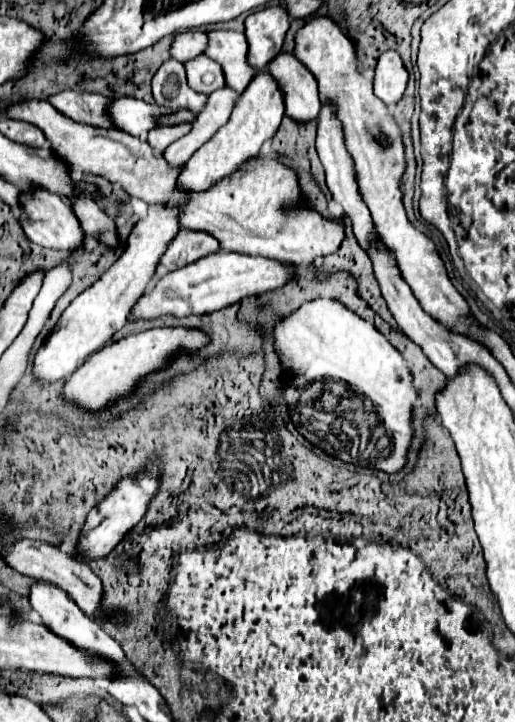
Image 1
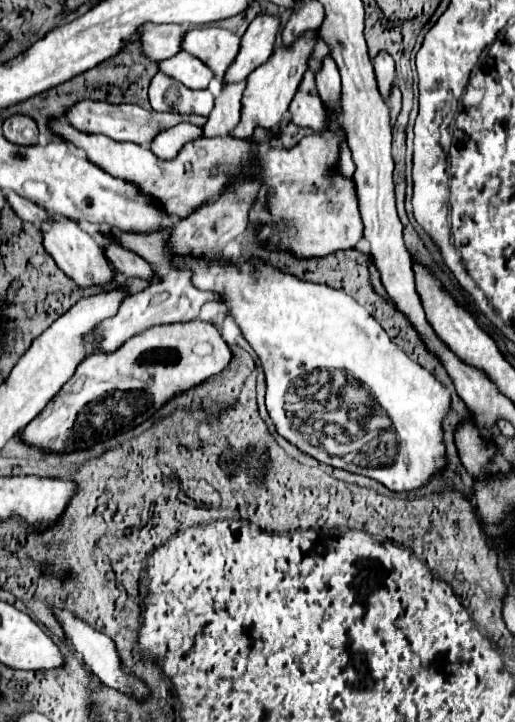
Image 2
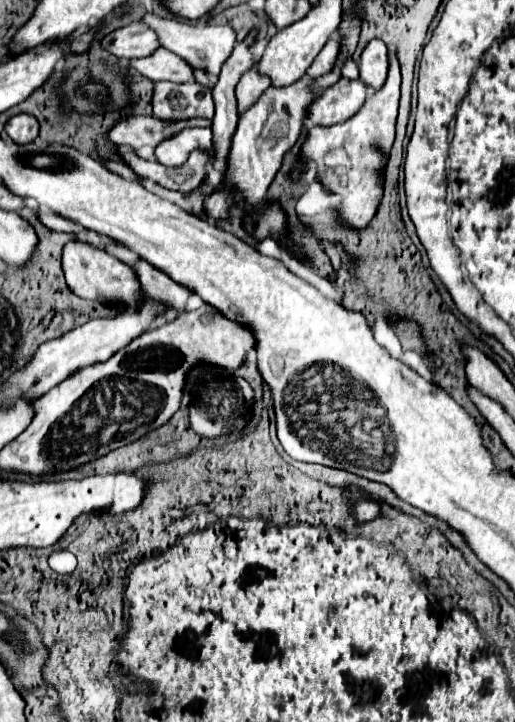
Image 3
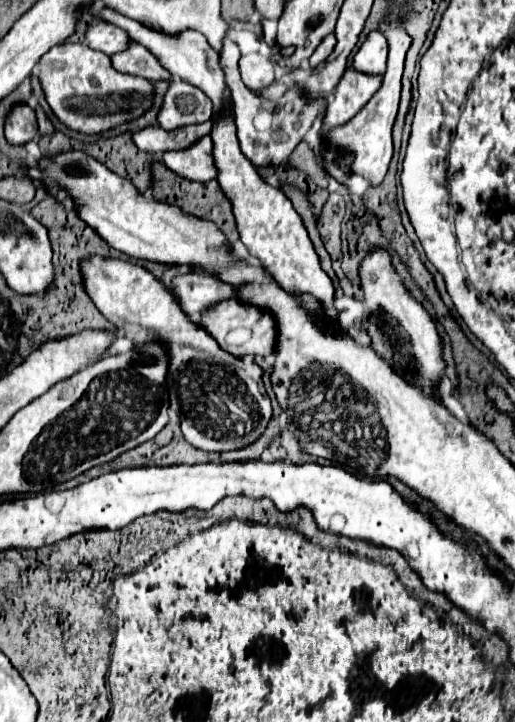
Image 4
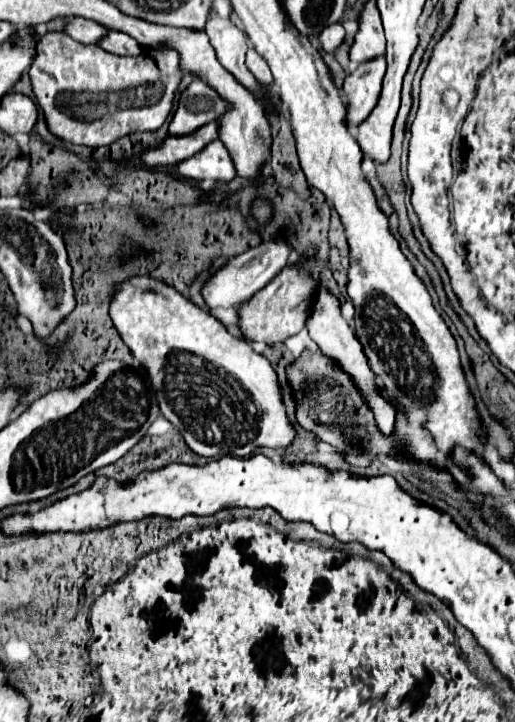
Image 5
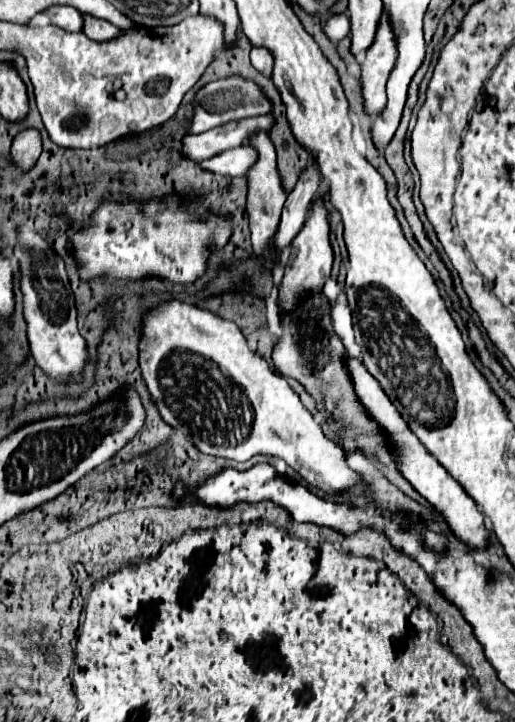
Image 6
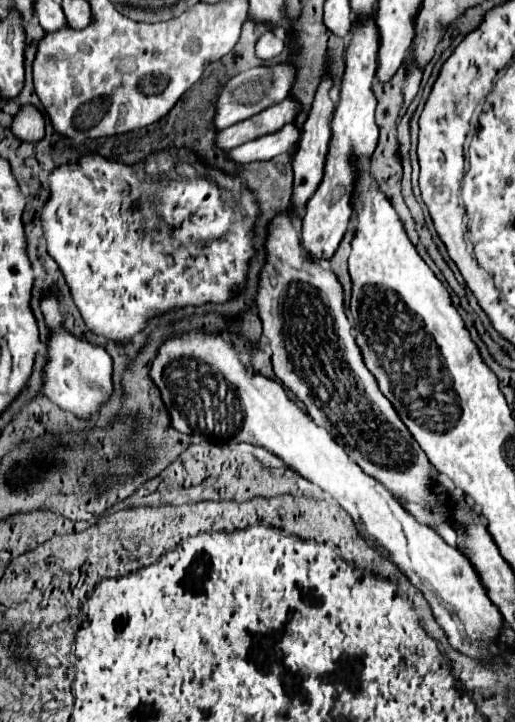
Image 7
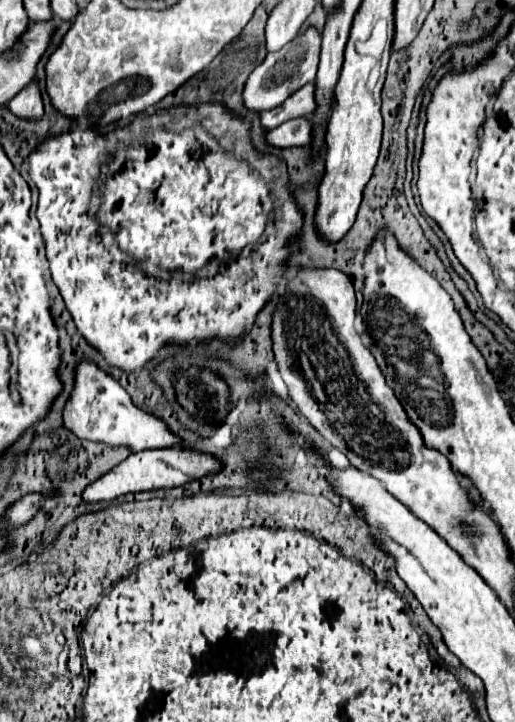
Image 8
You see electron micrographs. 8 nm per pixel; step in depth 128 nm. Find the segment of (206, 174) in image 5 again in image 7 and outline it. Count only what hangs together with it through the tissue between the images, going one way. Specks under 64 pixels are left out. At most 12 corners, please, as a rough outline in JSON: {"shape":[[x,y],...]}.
{"shape":[[294,124],[228,152],[236,164],[270,160],[300,138]]}

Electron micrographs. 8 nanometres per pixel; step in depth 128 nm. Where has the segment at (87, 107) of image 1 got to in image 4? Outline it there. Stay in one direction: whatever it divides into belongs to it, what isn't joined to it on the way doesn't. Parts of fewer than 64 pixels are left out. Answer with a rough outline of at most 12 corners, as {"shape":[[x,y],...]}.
{"shape":[[212,122],[166,132],[146,126],[132,134],[140,152],[182,150],[212,130]]}

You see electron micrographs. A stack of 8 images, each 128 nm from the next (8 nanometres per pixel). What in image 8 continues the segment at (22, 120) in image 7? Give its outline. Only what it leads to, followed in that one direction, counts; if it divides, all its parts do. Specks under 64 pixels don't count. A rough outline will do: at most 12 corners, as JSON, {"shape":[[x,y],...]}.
{"shape":[[36,82],[10,102],[18,118],[42,118],[42,96]]}

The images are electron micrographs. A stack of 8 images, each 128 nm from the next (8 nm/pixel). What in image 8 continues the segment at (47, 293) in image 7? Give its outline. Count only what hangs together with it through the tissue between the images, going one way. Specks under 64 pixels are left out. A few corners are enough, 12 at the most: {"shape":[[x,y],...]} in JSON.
{"shape":[[82,358],[62,414],[78,438],[132,452],[180,442]]}

